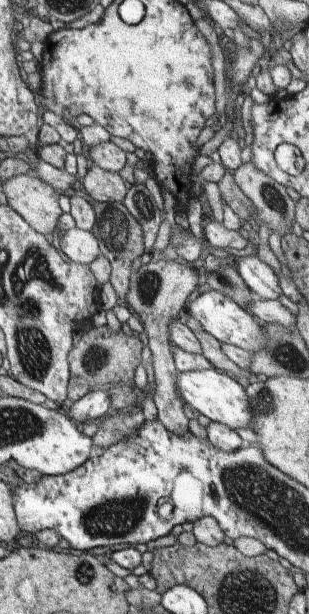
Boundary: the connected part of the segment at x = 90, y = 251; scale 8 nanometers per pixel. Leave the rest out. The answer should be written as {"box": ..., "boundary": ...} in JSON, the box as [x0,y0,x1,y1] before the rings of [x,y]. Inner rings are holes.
{"box":[56,227,101,265],"boundary":[[[77,227],[61,232],[56,245],[62,255],[82,265],[88,265],[101,256],[99,241],[94,234]]]}

